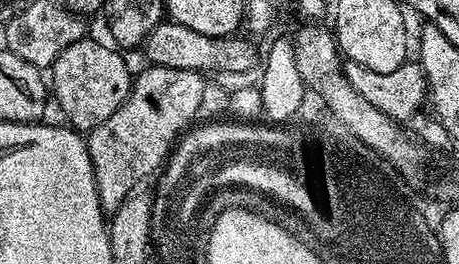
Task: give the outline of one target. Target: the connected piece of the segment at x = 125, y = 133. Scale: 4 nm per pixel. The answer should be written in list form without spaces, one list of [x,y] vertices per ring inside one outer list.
[[[151,64],[142,74],[133,78],[128,99],[104,123],[89,130],[85,138],[88,155],[92,159],[94,178],[98,188],[98,198],[103,210],[115,211],[138,184],[147,180],[149,173],[157,174],[167,162],[180,135],[186,133],[199,120],[202,100],[206,97],[207,78],[196,70],[177,70],[176,67],[164,67]]]

